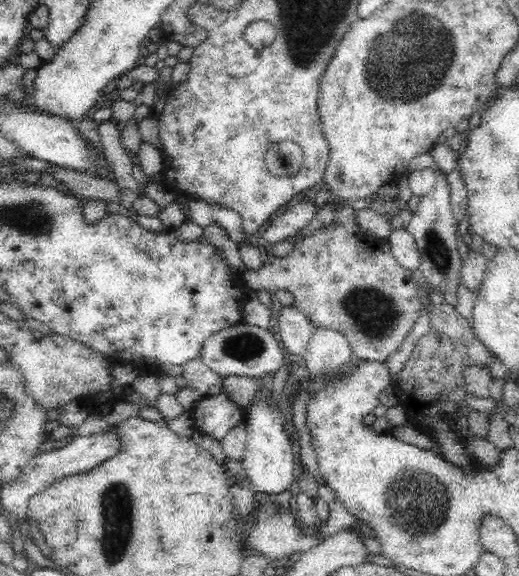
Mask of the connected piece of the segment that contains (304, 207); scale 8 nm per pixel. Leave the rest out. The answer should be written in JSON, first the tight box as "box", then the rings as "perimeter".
{"box":[262,201,317,246],"perimeter":[[[312,201],[296,204],[281,217],[269,222],[268,227],[262,233],[262,239],[271,246],[274,246],[276,243],[294,236],[298,231],[306,228],[310,221],[312,221],[317,213],[315,206]]]}

